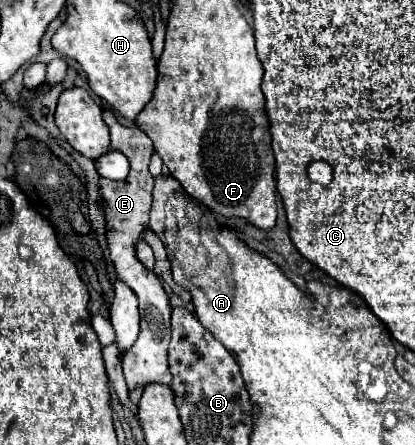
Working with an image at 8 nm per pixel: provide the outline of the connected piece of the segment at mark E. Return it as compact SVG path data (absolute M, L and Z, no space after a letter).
M104 111L104 121L110 127L112 137L112 149L122 151L130 161L130 175L124 181L112 181L112 179L98 179L102 205L100 211L106 219L106 239L110 249L110 259L114 261L114 273L118 281L124 281L138 297L140 303L140 335L136 343L124 353L122 357L122 369L128 383L128 389L134 391L140 385L148 383L172 383L172 375L168 371L168 343L170 343L170 299L164 291L160 279L144 269L140 259L136 257L136 241L144 237L144 231L148 229L148 217L150 217L150 203L152 203L152 189L154 179L148 171L154 147L146 133L142 133L138 127L124 127L116 121L116 117L110 111Z

